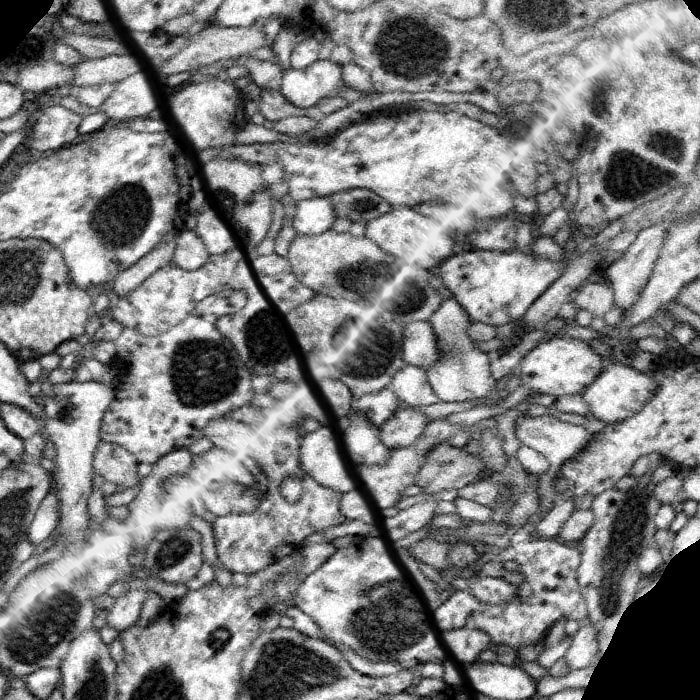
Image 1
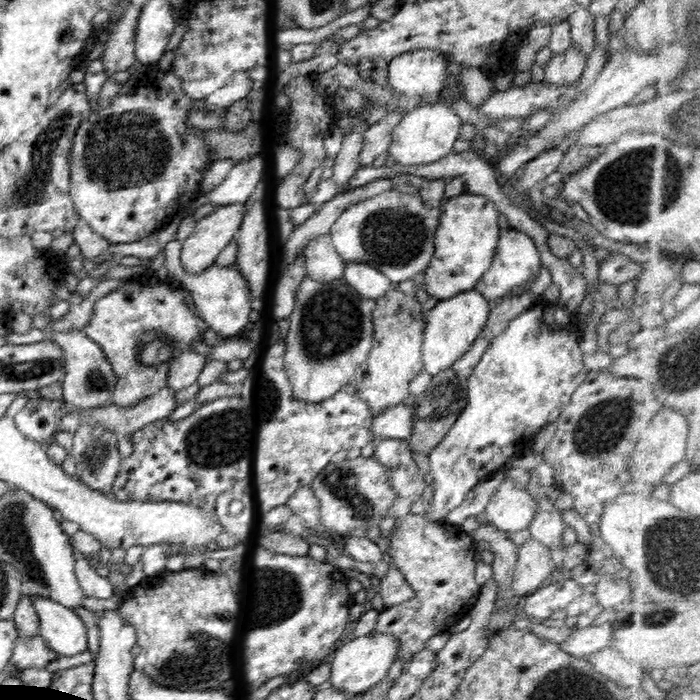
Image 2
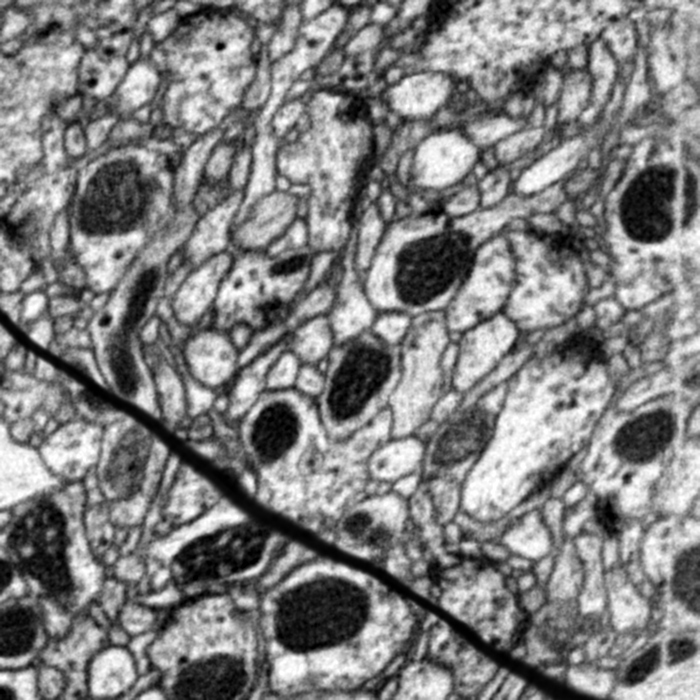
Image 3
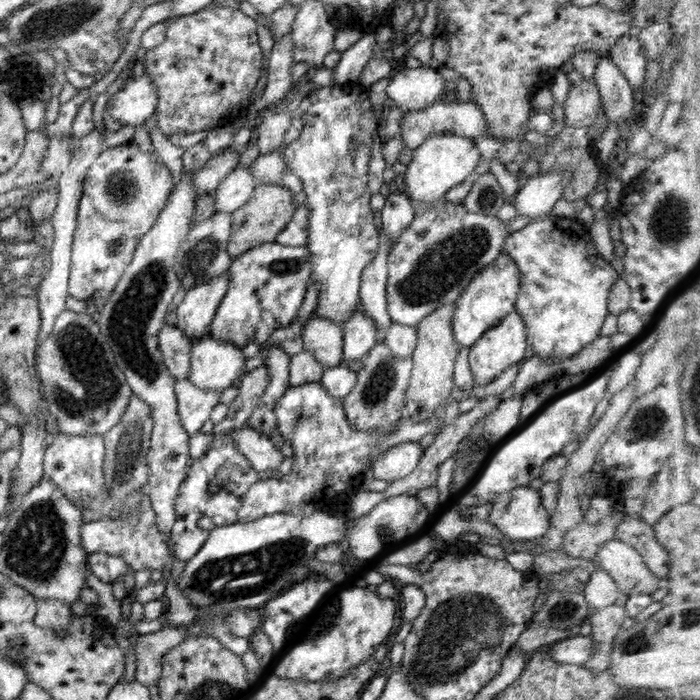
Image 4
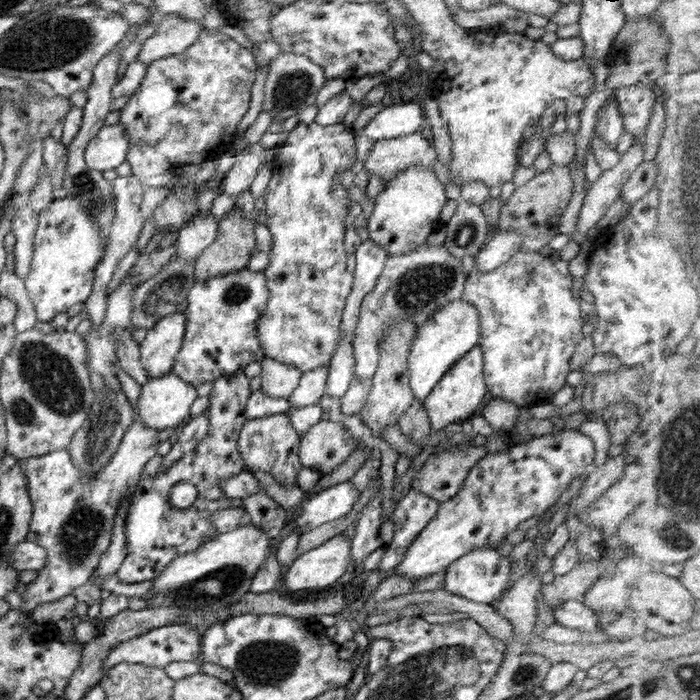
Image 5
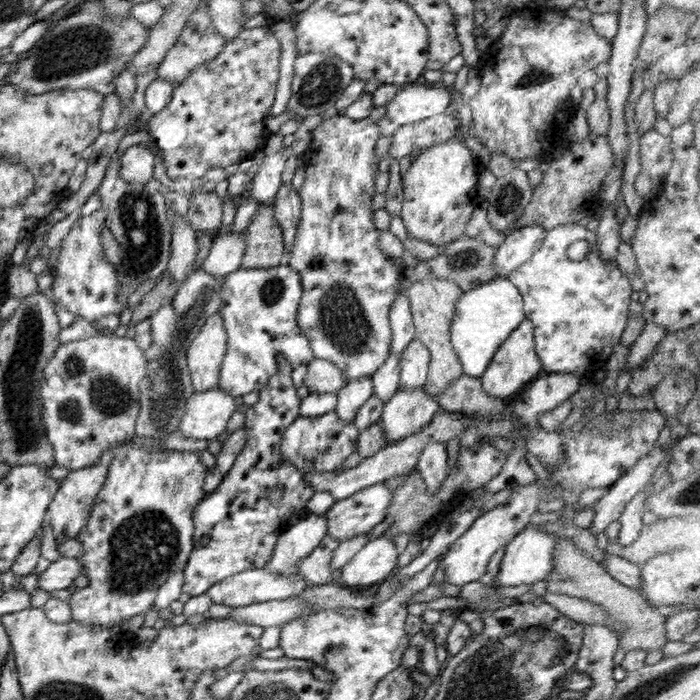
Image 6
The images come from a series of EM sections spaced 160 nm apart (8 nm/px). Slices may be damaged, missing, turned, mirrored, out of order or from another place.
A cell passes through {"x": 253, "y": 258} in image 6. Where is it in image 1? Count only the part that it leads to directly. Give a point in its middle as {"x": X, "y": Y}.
{"x": 451, "y": 467}

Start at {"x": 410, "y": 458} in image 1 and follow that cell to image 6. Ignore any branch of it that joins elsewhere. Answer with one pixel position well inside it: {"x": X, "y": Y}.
{"x": 207, "y": 415}

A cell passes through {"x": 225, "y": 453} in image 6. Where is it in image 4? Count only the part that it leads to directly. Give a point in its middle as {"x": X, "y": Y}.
{"x": 251, "y": 390}

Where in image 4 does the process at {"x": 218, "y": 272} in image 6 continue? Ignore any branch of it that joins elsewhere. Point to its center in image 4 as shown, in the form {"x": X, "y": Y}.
{"x": 238, "y": 189}

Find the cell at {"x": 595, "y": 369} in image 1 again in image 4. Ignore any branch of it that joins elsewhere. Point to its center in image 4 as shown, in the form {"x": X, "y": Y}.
{"x": 445, "y": 160}

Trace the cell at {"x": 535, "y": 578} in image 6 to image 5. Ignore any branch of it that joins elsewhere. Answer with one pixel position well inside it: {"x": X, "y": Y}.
{"x": 483, "y": 576}

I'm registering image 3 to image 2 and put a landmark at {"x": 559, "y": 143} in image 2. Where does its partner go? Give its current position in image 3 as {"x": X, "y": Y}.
{"x": 581, "y": 160}

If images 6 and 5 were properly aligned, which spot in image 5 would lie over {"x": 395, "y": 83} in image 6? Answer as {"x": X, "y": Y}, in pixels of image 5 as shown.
{"x": 361, "y": 96}

